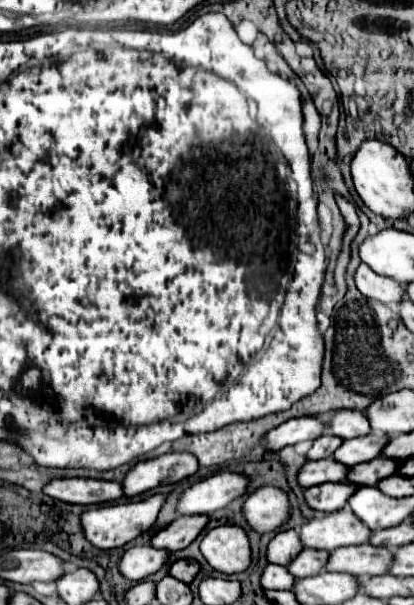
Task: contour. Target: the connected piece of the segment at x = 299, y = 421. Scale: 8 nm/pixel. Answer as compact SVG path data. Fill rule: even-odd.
M319 416L291 418L265 436L263 448L277 452L285 446L297 444L297 442L303 442L303 440L315 440L323 434L325 434L325 422Z

